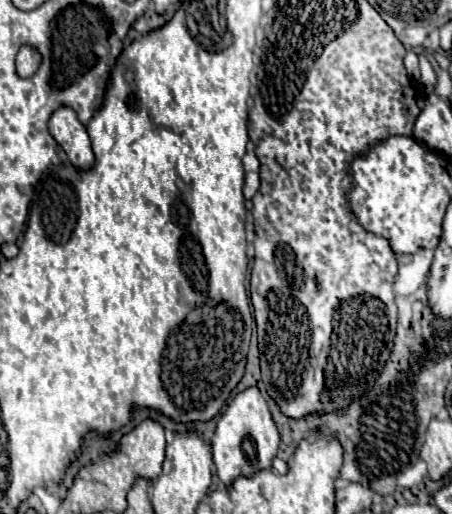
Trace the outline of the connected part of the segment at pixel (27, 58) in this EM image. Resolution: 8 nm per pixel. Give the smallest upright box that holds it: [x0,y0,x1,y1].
[17,45,39,77]

